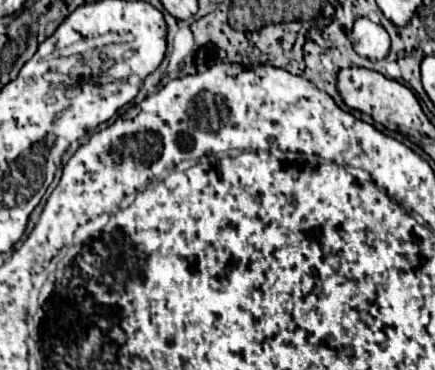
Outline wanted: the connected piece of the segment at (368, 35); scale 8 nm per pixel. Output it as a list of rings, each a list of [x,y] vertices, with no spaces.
[[[367,18],[355,20],[353,32],[351,32],[353,48],[359,56],[365,56],[369,60],[383,60],[389,54],[389,34],[383,26],[369,22]]]

